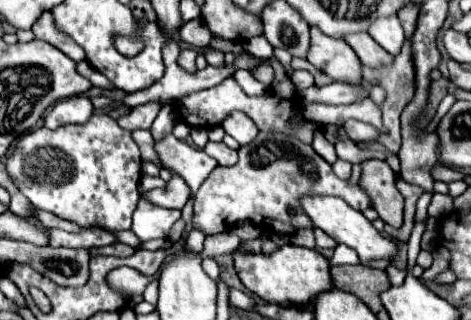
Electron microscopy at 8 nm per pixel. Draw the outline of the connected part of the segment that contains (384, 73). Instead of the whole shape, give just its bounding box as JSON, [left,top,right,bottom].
[362,39,416,137]

